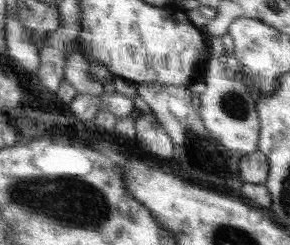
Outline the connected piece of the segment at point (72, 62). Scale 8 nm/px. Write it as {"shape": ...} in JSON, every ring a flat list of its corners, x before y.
{"shape":[[71,52,65,59,64,79,78,93,99,96,104,93,103,85,89,67,89,63,81,52]]}

